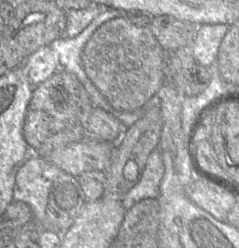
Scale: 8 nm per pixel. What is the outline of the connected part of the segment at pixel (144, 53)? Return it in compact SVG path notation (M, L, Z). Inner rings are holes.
M118 17L96 29L83 48L81 61L86 75L110 105L131 112L157 95L164 81L165 53L148 26L137 27Z

